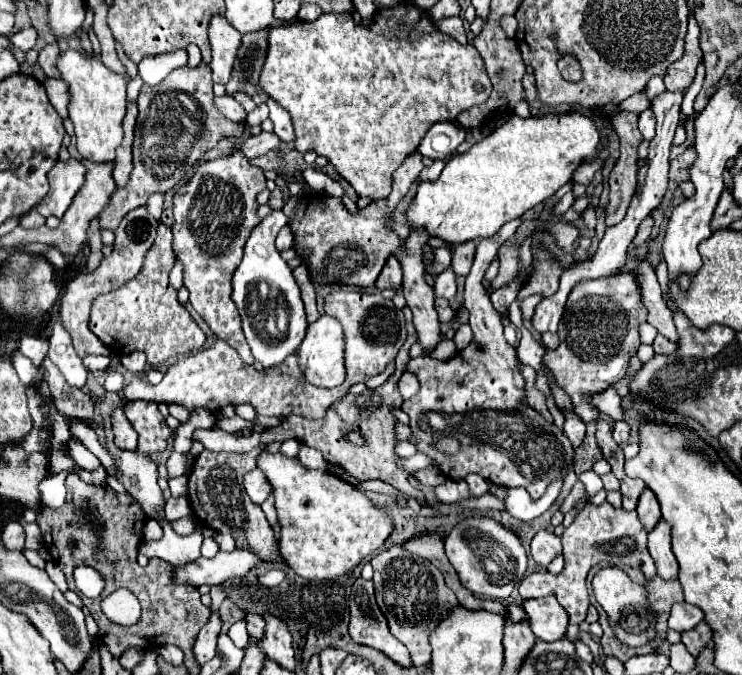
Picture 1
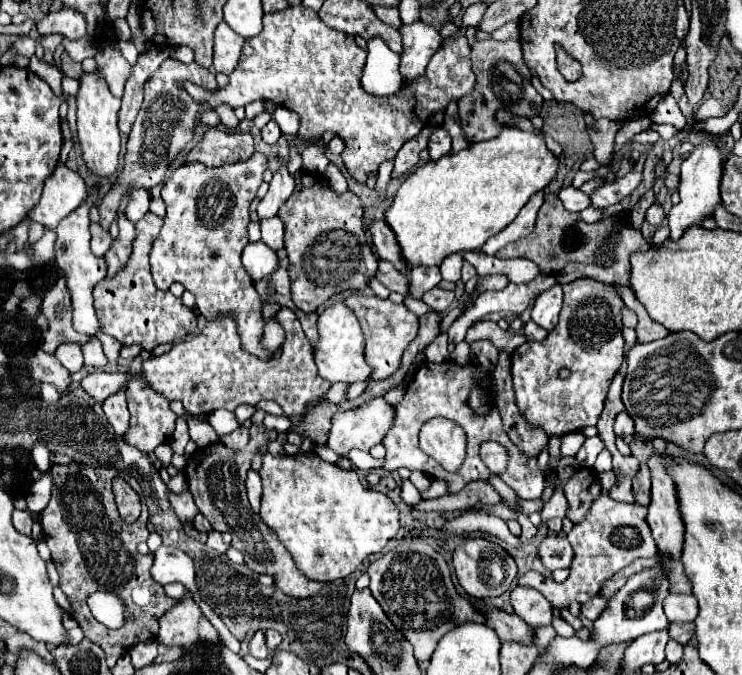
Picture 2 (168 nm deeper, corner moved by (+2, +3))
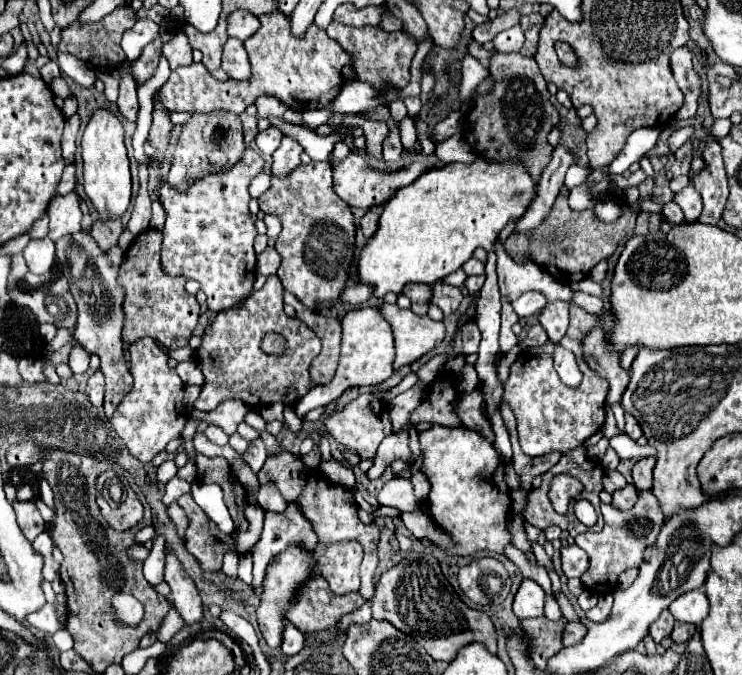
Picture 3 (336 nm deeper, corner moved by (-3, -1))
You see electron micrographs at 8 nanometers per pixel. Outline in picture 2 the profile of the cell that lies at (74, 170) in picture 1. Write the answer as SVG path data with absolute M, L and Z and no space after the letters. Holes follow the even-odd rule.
M59 163L51 177L45 181L41 201L31 209L31 221L37 221L49 229L55 229L57 223L67 217L73 209L81 205L87 197L87 185L77 171L71 171L67 165Z

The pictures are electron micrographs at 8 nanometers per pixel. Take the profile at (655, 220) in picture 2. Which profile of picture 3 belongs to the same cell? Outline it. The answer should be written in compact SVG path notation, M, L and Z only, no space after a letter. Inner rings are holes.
M670 201L670 203L666 203L664 205L664 213L662 213L672 225L678 225L678 223L682 223L684 221L684 213L682 213L682 209L674 203L674 201Z

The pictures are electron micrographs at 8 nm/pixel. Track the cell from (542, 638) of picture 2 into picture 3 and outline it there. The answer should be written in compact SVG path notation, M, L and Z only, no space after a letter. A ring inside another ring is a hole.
M580 621L568 623L566 631L564 631L564 637L562 637L564 647L572 647L572 645L580 643L584 639L584 635L586 635L586 625L584 623L580 623Z

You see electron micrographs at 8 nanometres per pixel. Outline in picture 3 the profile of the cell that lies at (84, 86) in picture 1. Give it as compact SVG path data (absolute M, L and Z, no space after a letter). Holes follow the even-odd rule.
M108 109L94 111L90 123L86 125L80 147L84 161L84 191L92 201L94 209L98 211L102 221L122 217L130 205L132 181L130 181L126 147L124 147L124 129L118 117L112 115Z

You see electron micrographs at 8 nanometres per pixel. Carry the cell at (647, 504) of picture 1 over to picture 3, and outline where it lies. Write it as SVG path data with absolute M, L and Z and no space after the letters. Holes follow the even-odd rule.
M644 457L644 459L636 461L636 465L632 469L632 477L634 477L634 485L638 491L652 487L654 465L656 465L656 457Z

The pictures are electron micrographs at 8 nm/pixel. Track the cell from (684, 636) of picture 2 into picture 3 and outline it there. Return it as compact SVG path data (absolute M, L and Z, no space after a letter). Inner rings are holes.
M676 623L674 625L674 631L672 631L672 641L674 643L686 643L696 631L696 625L690 625L690 623Z

